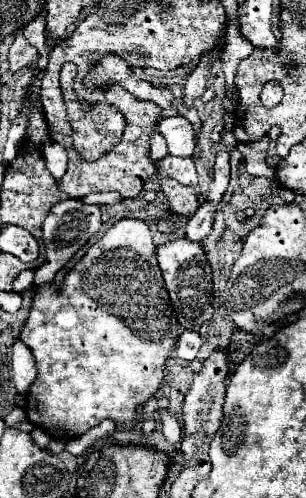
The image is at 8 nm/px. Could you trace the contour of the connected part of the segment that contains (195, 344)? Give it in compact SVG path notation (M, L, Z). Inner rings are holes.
M184 331L176 343L176 355L184 361L192 361L192 359L196 359L200 345L202 345L202 339L200 339L198 331Z

